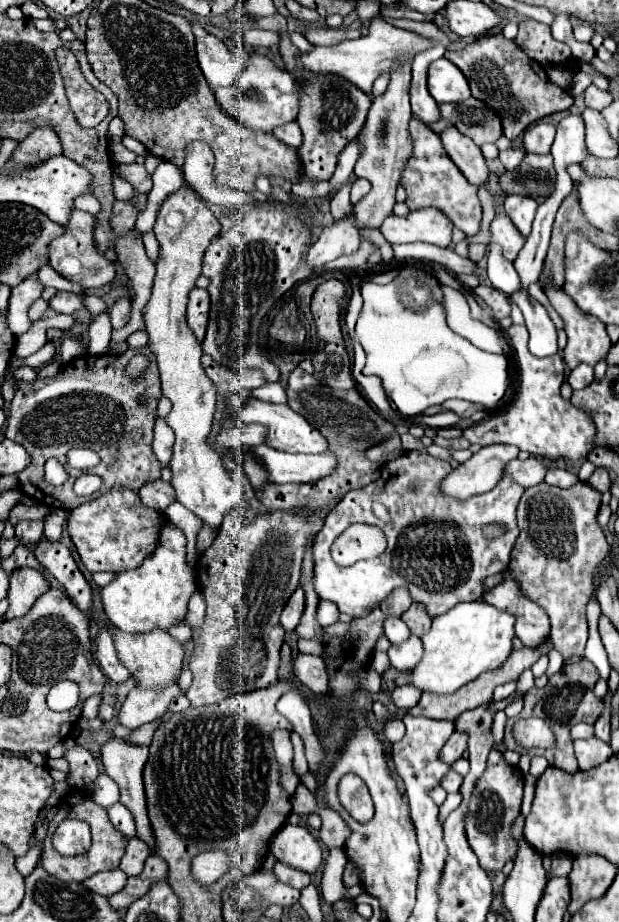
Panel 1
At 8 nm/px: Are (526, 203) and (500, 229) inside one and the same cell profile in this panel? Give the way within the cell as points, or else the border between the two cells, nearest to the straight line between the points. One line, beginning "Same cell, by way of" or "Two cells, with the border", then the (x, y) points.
Two cells, with the border (502, 206), (503, 210), (508, 214), (509, 220), (512, 220), (512, 223), (525, 238)

